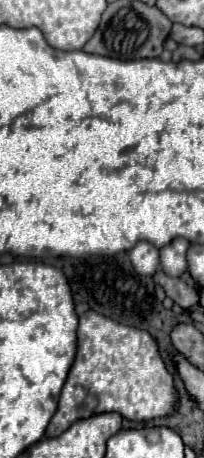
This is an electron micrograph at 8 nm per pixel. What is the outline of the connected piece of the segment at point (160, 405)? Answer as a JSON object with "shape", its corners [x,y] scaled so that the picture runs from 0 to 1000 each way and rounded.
{"shape":[[[422,679],[412,688],[392,688],[392,705],[382,705],[382,771],[333,814],[333,828],[304,845],[304,858],[284,871],[284,897],[235,924],[216,954],[284,954],[363,919],[422,915],[461,902],[569,897],[637,919],[735,919],[765,910],[833,906],[853,902],[853,893],[863,893],[863,862],[843,845],[843,819],[794,793],[794,779],[775,775],[775,753],[755,749],[755,740],[716,723],[588,710],[471,679]]]}

